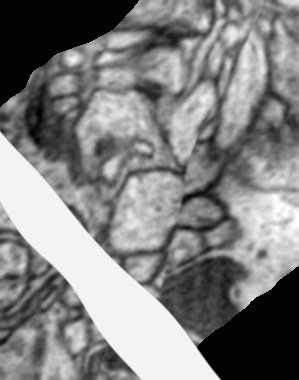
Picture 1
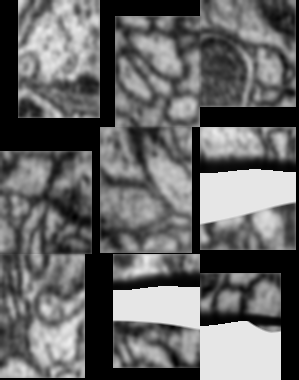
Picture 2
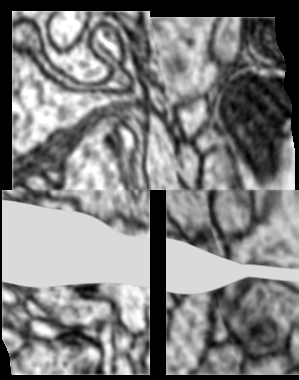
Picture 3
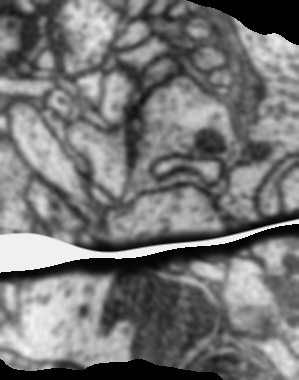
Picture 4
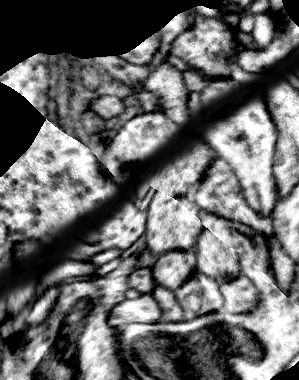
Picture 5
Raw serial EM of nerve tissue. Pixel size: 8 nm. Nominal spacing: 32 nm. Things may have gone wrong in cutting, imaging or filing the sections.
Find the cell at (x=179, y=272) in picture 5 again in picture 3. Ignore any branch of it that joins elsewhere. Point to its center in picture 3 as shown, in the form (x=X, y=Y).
(x=186, y=164)

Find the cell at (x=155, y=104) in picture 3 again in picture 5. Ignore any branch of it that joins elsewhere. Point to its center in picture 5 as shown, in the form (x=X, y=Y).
(x=140, y=278)

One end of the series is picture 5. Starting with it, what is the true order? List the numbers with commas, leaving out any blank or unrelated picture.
5, 2, 4, 1, 3

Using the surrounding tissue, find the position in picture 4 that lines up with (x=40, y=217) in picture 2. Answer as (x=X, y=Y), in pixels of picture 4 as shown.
(x=50, y=75)

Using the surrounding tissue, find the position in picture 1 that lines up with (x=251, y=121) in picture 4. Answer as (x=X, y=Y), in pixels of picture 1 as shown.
(x=58, y=153)

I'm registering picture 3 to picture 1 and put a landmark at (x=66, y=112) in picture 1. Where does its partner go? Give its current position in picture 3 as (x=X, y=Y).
(x=45, y=179)

